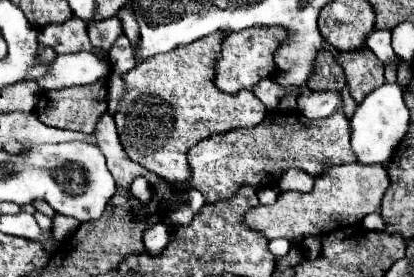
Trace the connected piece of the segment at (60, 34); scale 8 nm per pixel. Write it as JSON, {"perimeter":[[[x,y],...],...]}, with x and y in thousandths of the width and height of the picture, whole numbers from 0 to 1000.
{"perimeter":[[[169,61],[169,76],[140,83],[140,90],[111,90],[92,119],[92,155],[126,170],[140,199],[145,191],[184,191],[184,184],[217,184],[232,191],[246,220],[261,227],[261,184],[227,177],[217,162],[213,119],[208,119],[208,76],[188,61]]]}

